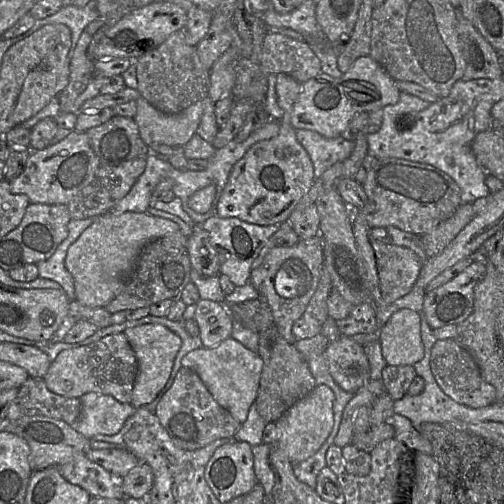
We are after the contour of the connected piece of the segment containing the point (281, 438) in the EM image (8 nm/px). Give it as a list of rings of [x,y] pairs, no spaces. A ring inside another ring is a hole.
[[[317,385],[314,390],[295,403],[275,423],[278,431],[277,447],[292,464],[313,456],[328,438],[333,427],[333,404],[335,395],[326,385]]]

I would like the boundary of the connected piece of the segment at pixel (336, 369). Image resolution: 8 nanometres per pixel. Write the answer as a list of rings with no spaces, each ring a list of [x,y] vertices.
[[[350,337],[331,341],[325,360],[334,381],[344,391],[356,393],[370,381],[370,366],[364,348]]]

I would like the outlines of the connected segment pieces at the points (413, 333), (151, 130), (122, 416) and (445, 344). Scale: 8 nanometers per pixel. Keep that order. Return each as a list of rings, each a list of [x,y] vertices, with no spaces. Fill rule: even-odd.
[[[409,309],[395,312],[379,330],[382,356],[389,366],[413,366],[424,357],[421,313]]]
[[[144,97],[136,100],[136,121],[140,136],[148,146],[165,144],[184,146],[197,133],[203,100],[177,114],[165,114],[153,107]]]
[[[94,392],[84,394],[80,401],[81,414],[73,427],[90,440],[99,434],[117,434],[136,411],[129,403],[121,403],[112,396]]]
[[[437,340],[432,349],[430,367],[441,390],[455,402],[475,409],[496,402],[495,388],[482,378],[474,358],[457,340]]]

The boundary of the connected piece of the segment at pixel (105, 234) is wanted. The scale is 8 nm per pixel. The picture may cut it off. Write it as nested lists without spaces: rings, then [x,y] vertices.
[[[108,211],[87,227],[77,240],[70,245],[65,267],[72,274],[75,298],[88,307],[105,308],[122,290],[127,277],[148,243],[179,231],[172,220],[146,212]]]

